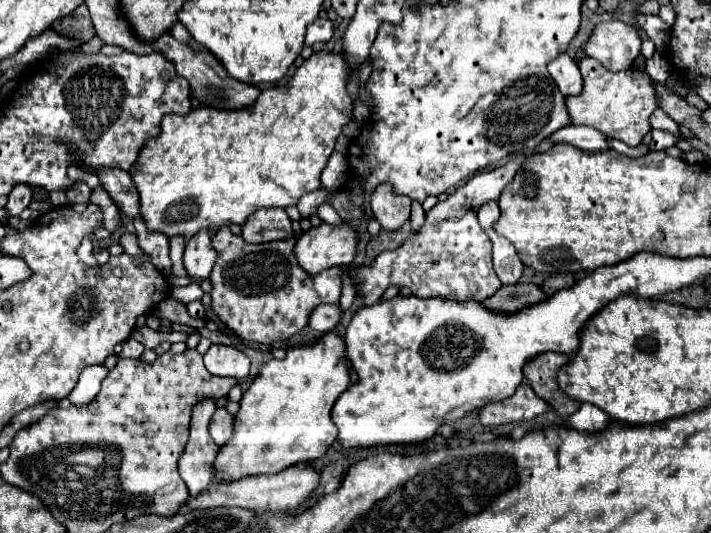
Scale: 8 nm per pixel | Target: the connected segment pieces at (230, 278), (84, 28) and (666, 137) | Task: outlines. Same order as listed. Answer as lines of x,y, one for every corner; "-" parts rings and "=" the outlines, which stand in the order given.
220,229
220,233
212,235
212,247
218,253
210,275
212,311
242,339
258,343
290,339
308,323
310,313
318,305
340,301
344,267
308,277
300,265
296,265
292,245
294,239
250,245
242,237
232,235
230,229
=
82,5
82,7
76,9
74,13
70,13
68,17
56,21
52,27
54,27
56,31
66,33
66,35
70,35
72,39
78,39
78,41
84,41
84,43
90,41
90,39
96,35
86,5
=
652,129
651,135
652,140
650,145
648,145
648,149
650,149
650,151
668,149
668,147
676,145
676,141
678,141
678,137
674,137
674,135
670,135
670,133
666,133
666,131
663,130

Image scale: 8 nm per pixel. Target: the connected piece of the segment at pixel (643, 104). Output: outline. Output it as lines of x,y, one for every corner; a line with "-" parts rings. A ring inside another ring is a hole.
584,57
580,63
580,73
584,79
584,89
580,95
566,99
568,113
574,125
590,125
604,135
624,141
630,147
642,143
644,135
650,131
648,117
660,107
654,81
642,69
626,69
626,71
608,71
600,61
592,57

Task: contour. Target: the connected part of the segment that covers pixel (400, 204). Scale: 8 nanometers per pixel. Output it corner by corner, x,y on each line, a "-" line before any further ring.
380,185
370,199
374,217
386,231
396,231
410,219
410,203
406,195
392,193
390,185

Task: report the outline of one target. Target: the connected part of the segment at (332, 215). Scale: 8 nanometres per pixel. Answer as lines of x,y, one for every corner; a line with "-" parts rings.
328,203
320,205
320,209
318,209
318,217
320,217
322,221
330,223
330,225
342,225
342,223
344,223
344,219
342,219
342,217
336,213
336,209
334,209
332,205
328,205

